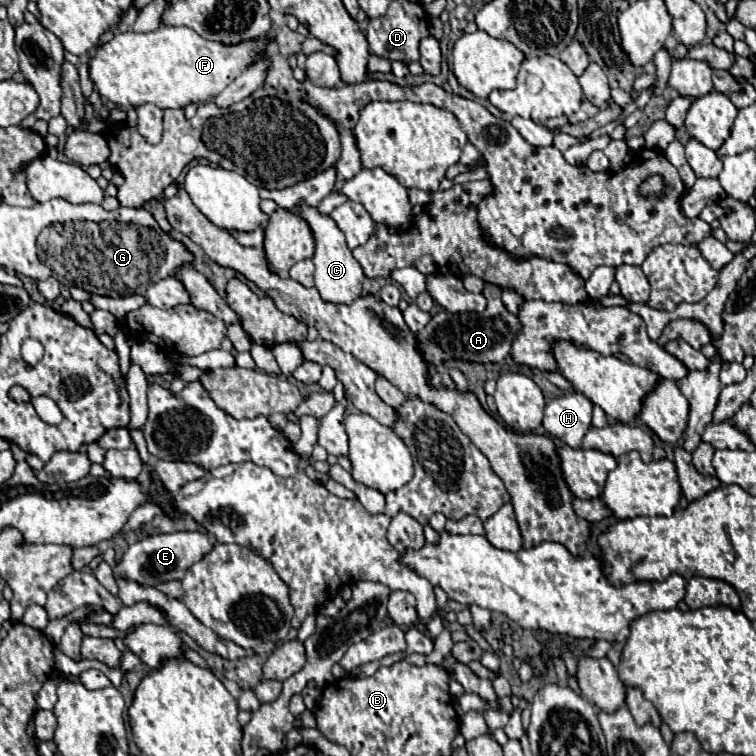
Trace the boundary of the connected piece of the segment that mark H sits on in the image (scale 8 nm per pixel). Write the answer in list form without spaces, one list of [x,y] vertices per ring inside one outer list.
[[[567,391],[545,407],[543,427],[549,435],[577,449],[591,427],[591,409],[593,403],[583,393]]]

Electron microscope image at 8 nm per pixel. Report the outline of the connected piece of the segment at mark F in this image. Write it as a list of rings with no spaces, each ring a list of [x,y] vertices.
[[[161,25],[159,29],[151,33],[135,33],[135,31],[125,31],[117,33],[111,41],[99,45],[87,65],[89,65],[89,77],[95,85],[95,91],[113,101],[119,107],[139,107],[143,103],[155,103],[161,109],[177,109],[185,107],[189,103],[201,103],[213,99],[217,93],[221,93],[239,73],[245,69],[245,65],[253,63],[259,53],[253,51],[253,45],[257,41],[245,41],[241,45],[221,45],[215,41],[205,41],[193,29],[189,27],[165,27]]]

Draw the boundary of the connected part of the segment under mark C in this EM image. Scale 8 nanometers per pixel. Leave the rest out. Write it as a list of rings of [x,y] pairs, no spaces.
[[[301,201],[297,205],[297,211],[313,231],[313,239],[315,239],[315,255],[313,255],[315,287],[319,289],[321,297],[329,303],[351,303],[351,301],[355,301],[361,295],[361,283],[363,283],[365,275],[363,275],[361,265],[357,265],[357,259],[351,255],[351,249],[345,243],[345,235],[341,233],[337,223],[329,215],[323,215],[317,207],[311,207],[311,205]]]

